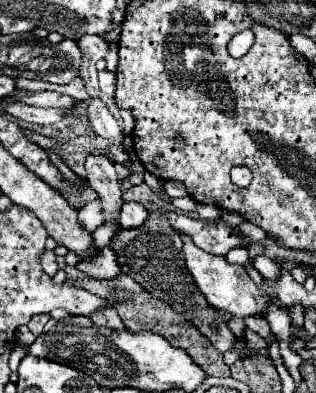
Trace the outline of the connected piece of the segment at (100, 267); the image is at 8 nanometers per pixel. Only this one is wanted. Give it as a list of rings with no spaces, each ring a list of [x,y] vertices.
[[[102,247],[94,261],[78,263],[76,267],[96,279],[110,279],[110,277],[116,277],[122,273],[122,265],[118,263],[118,255],[112,247]]]

